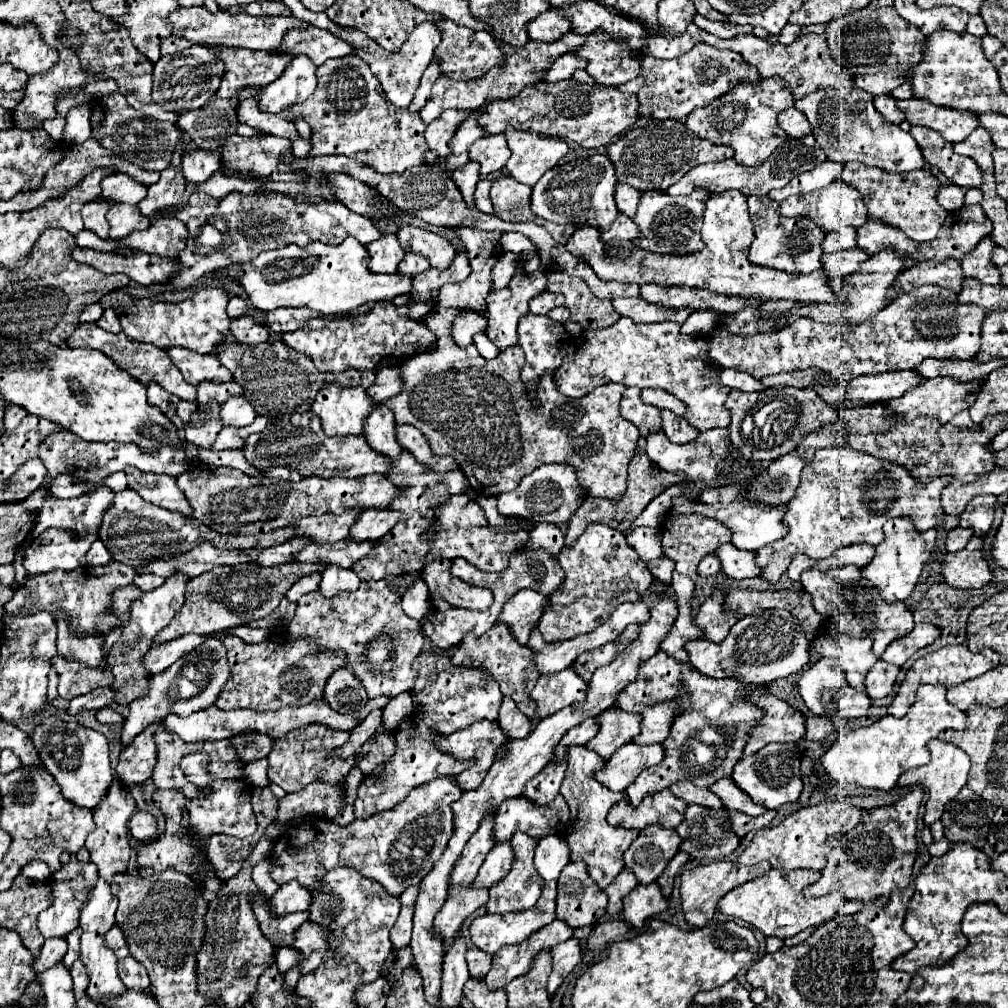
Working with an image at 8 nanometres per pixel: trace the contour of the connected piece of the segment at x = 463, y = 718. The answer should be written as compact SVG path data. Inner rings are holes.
M423 654L417 662L417 672L419 676L413 688L415 714L435 732L449 734L479 720L497 720L503 696L493 680L481 688L481 680L485 678L485 672L481 672L481 668L453 668L447 656Z

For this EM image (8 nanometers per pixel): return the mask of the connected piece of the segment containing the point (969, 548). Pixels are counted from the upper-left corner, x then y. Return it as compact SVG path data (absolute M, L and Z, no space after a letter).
M973 536L961 552L949 552L943 558L941 574L953 588L981 588L991 582L991 570L983 558L983 542Z

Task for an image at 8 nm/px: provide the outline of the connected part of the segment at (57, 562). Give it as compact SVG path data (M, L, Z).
M59 528L45 530L31 542L23 558L27 576L47 574L55 568L79 568L81 564L85 564L85 554L97 538L97 534L73 536Z

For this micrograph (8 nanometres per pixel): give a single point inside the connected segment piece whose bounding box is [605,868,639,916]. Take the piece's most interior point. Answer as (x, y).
(625, 882)

